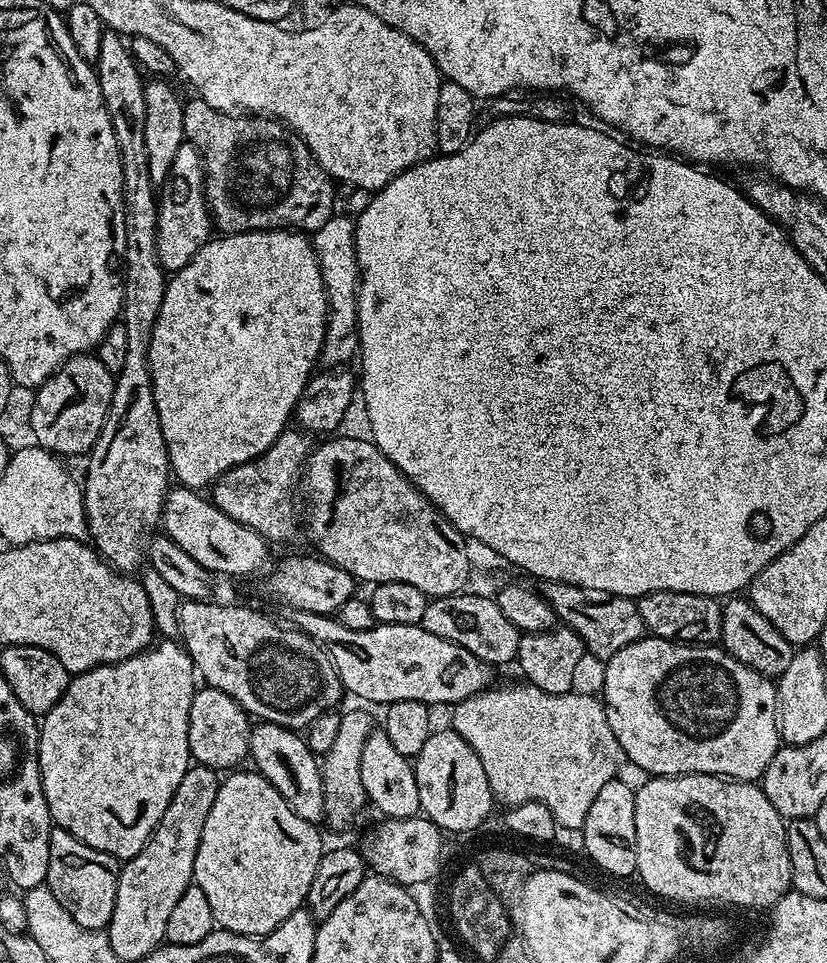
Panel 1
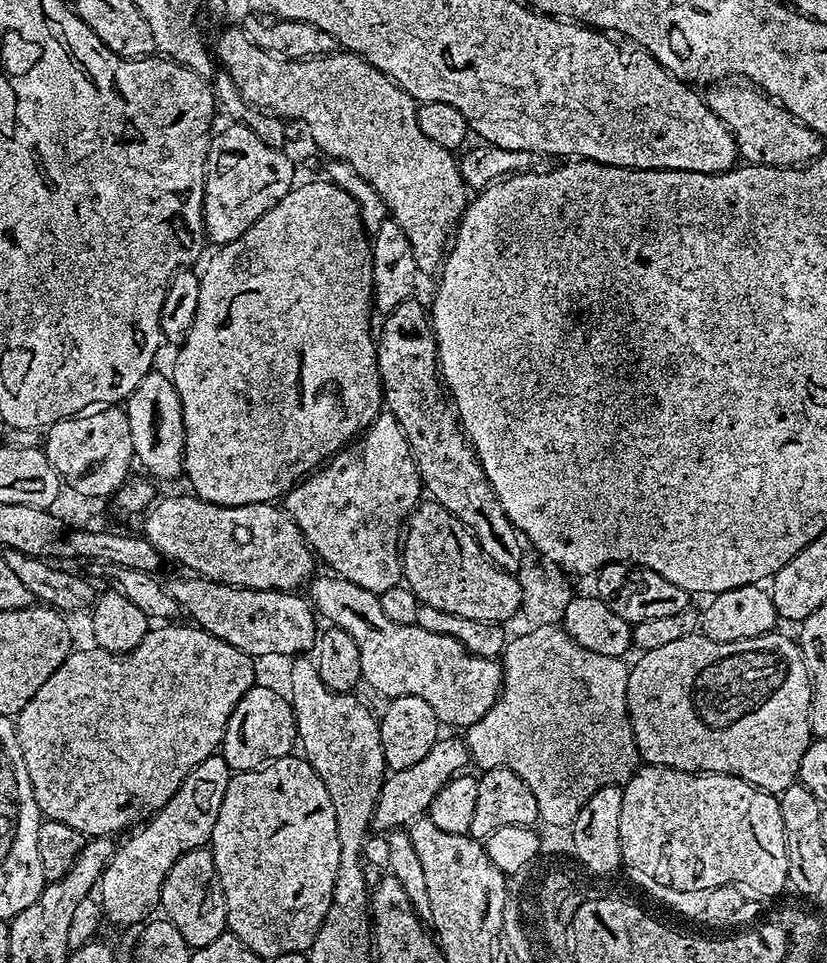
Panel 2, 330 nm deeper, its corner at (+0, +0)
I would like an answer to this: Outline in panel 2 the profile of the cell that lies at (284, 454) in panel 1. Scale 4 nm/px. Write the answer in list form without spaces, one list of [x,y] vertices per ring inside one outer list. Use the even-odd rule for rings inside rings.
[[[387,410],[380,411],[371,424],[345,444],[323,467],[299,481],[294,495],[291,515],[317,561],[325,560],[335,575],[362,586],[362,590],[377,594],[401,583],[402,529],[409,512],[422,499],[422,485],[406,434],[402,434],[402,426],[398,426],[398,418],[394,418],[394,414]]]

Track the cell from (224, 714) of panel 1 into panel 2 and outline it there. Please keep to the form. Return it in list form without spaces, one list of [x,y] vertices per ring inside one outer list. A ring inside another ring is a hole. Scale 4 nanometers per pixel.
[[[257,682],[232,707],[232,713],[224,727],[224,740],[221,741],[218,752],[233,773],[261,768],[268,761],[277,760],[293,751],[298,740],[296,719],[289,697],[283,691],[280,692],[267,688],[263,682]]]

